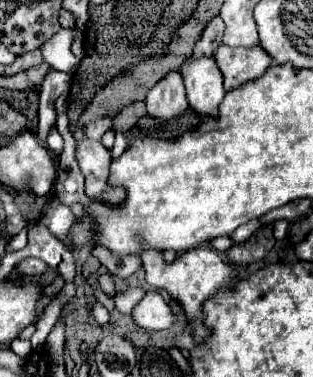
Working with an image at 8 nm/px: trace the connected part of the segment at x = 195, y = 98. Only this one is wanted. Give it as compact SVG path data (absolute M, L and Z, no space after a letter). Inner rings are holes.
M199 58L195 62L191 62L185 68L185 90L187 90L187 100L189 100L189 108L195 110L201 118L217 118L219 116L219 104L225 96L223 90L223 76L221 70L217 68L213 58Z

